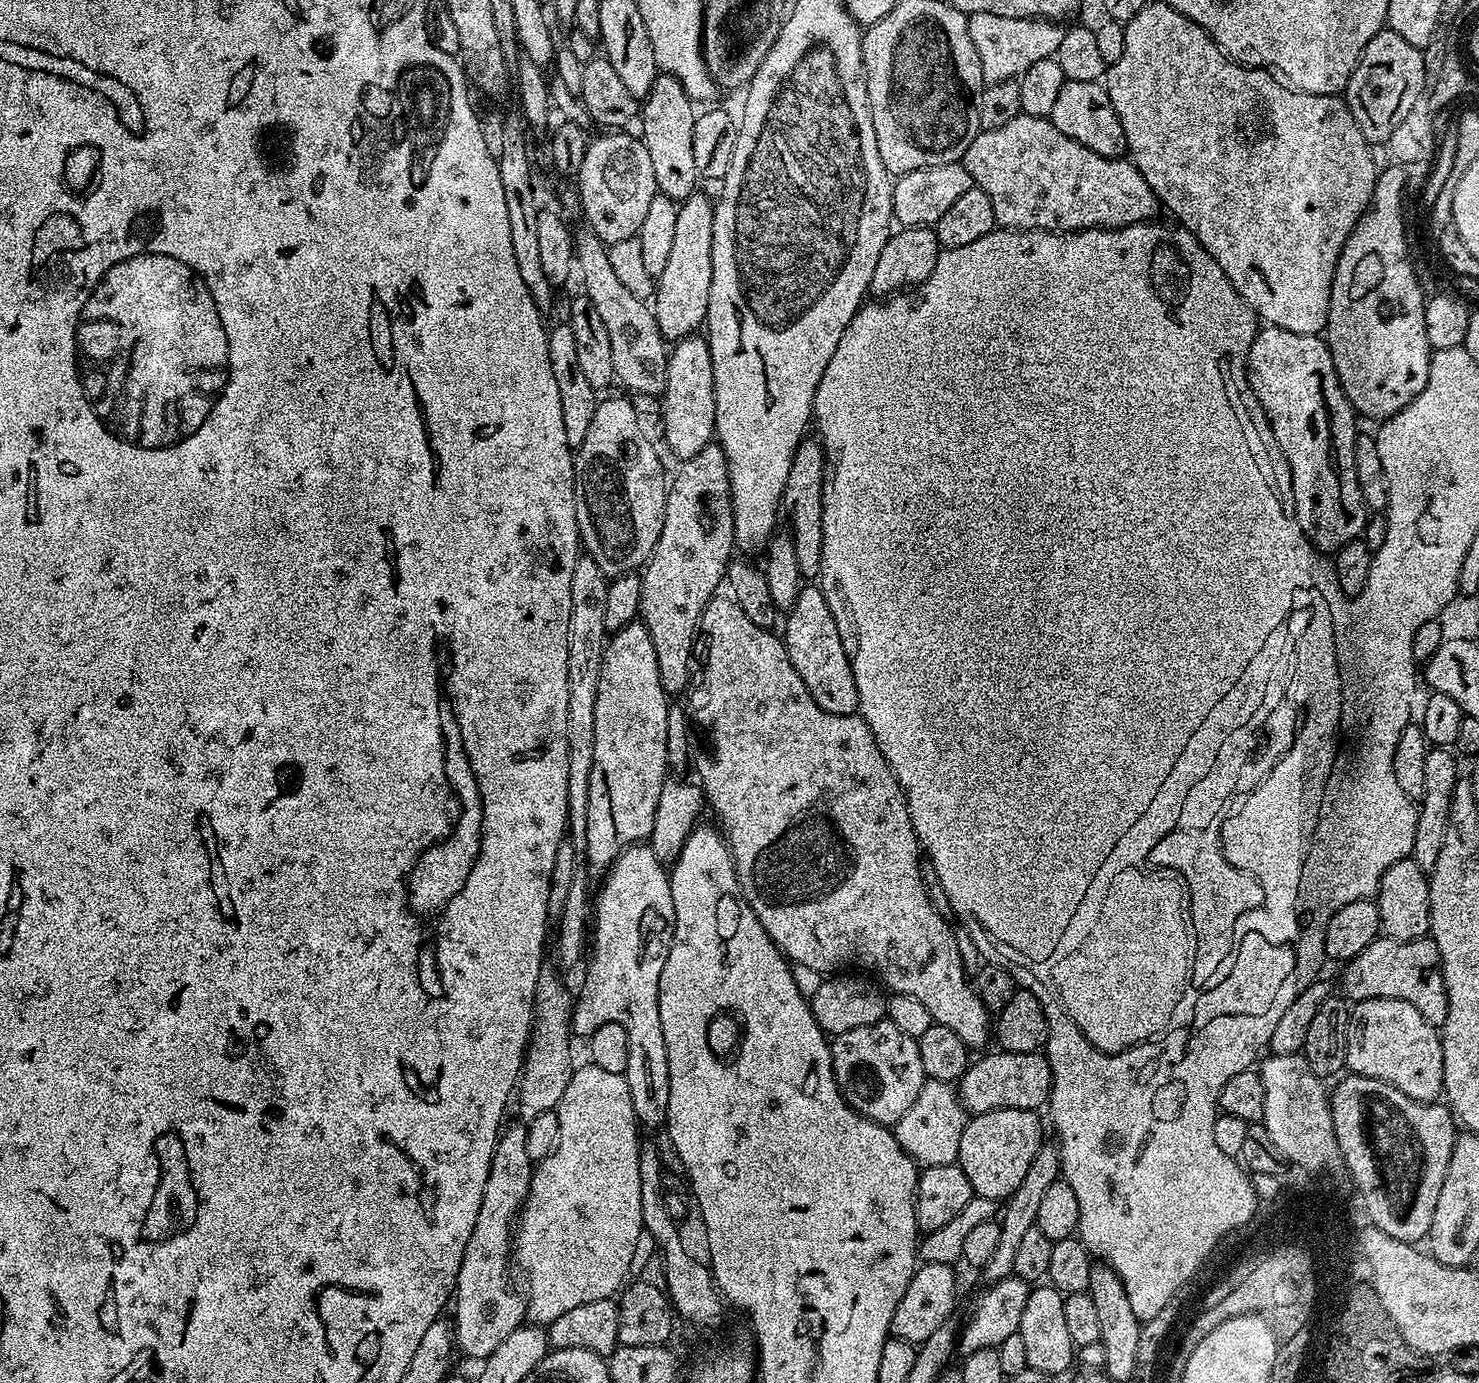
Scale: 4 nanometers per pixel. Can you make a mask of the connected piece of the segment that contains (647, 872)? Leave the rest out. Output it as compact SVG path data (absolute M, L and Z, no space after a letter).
M644 842L634 844L623 852L608 869L603 880L604 885L601 886L600 893L597 896L595 893L594 896L594 919L590 924L590 954L592 950L592 957L588 960L588 972L583 973L582 976L582 980L588 983L588 996L600 996L600 1000L596 1000L596 1012L592 1012L592 1008L588 1008L588 1020L618 1022L618 1026L622 1026L626 1030L627 1036L630 1038L630 1057L624 1077L627 1085L630 1086L631 1105L634 1106L636 1121L641 1127L663 1127L667 1123L669 1108L669 1058L666 1054L666 1040L662 1035L662 1022L658 1018L658 982L662 978L662 966L666 966L666 958L670 954L670 946L674 938L674 926L676 925L672 881L665 865L661 864L652 847Z

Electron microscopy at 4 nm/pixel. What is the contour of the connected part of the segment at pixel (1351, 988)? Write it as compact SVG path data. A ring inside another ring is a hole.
M1378 938L1362 950L1352 960L1343 965L1344 973L1340 976L1340 984L1344 987L1343 995L1349 1001L1359 1002L1362 1000L1372 1000L1375 996L1386 998L1387 1000L1405 1000L1410 1002L1430 1022L1433 1026L1442 1026L1446 1022L1446 1010L1448 1009L1448 999L1446 998L1446 986L1442 978L1440 969L1440 955L1438 946L1431 938L1421 938L1419 940L1390 940Z

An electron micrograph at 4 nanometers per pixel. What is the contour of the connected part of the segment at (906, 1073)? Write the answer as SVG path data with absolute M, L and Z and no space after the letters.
M886 1018L835 1037L831 1041L832 1065L845 1102L875 1124L894 1126L900 1121L914 1098L918 1098L926 1079L916 1041L917 1037L902 1034Z

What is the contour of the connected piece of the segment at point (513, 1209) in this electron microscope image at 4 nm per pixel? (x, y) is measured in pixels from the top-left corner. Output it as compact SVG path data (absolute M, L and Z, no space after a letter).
M511 1122L503 1125L502 1131L496 1138L496 1149L492 1155L490 1162L490 1174L486 1178L486 1190L482 1194L482 1206L478 1206L478 1219L474 1221L474 1231L470 1233L470 1242L466 1242L466 1254L462 1258L462 1266L458 1270L458 1278L456 1279L456 1290L454 1293L454 1308L456 1304L456 1320L454 1319L454 1342L455 1345L465 1352L468 1356L473 1356L477 1362L483 1362L488 1359L490 1354L494 1354L494 1350L498 1350L498 1345L504 1339L510 1338L510 1334L514 1334L516 1328L521 1327L526 1320L526 1300L523 1295L520 1296L512 1289L512 1280L508 1277L508 1264L510 1268L510 1257L512 1254L512 1241L514 1239L514 1225L520 1215L520 1207L524 1205L524 1200L528 1196L530 1190L530 1182L532 1181L532 1169L534 1161L530 1158L530 1154L526 1154L526 1134L528 1133L528 1125L524 1122Z

